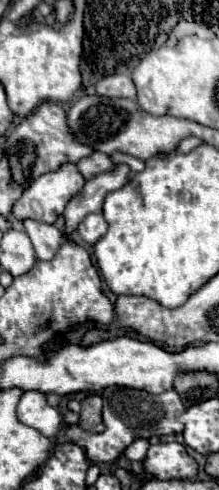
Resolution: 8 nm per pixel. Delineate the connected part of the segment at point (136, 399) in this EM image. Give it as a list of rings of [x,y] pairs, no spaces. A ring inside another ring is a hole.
[[[107,387],[103,391],[103,433],[87,433],[87,457],[93,463],[111,463],[123,453],[135,437],[151,439],[155,435],[175,435],[181,433],[181,423],[175,419],[185,411],[181,397],[171,389],[161,395],[151,395],[147,391],[129,389],[129,387]]]

